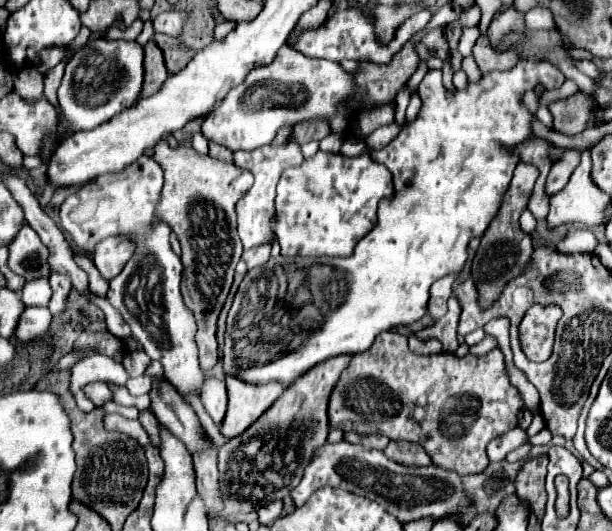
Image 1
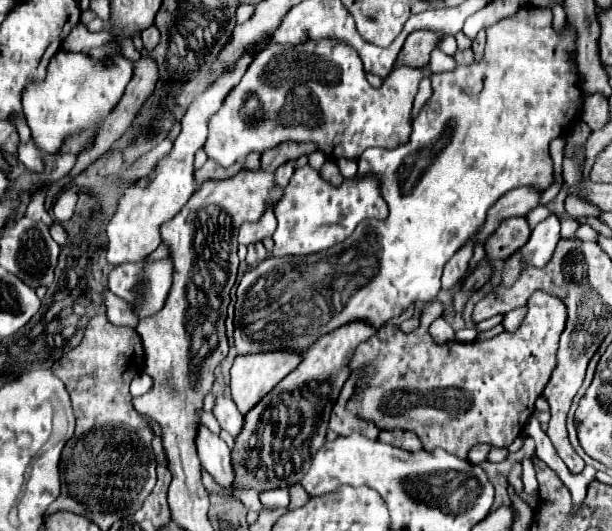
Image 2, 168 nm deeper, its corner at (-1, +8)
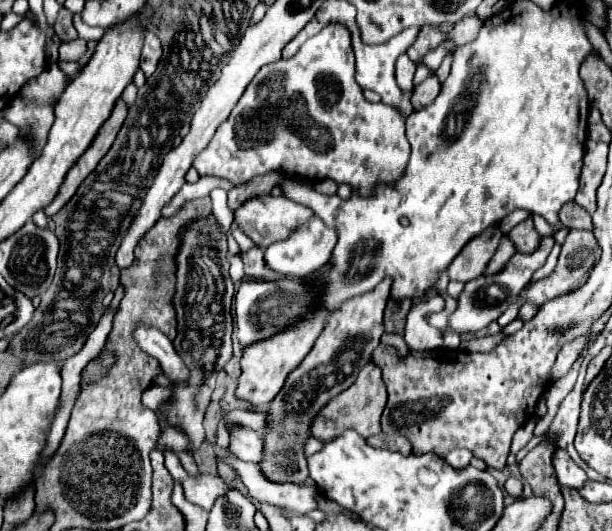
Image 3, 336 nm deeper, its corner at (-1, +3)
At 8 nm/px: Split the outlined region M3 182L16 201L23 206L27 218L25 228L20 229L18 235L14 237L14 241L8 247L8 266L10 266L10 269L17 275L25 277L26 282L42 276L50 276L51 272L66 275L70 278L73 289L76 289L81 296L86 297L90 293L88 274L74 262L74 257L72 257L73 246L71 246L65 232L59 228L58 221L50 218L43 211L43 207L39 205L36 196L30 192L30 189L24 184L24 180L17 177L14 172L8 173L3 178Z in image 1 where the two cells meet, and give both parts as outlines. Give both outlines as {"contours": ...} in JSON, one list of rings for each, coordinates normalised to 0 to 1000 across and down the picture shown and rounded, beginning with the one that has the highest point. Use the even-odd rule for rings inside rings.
{"contours":[[[[23,324],[13,326],[5,335],[5,343],[21,371],[25,371],[26,379],[33,380],[33,386],[38,388],[44,422],[62,439],[69,458],[78,465],[78,499],[82,501],[83,512],[111,520],[119,537],[119,544],[124,544],[132,557],[141,559],[141,556],[147,552],[144,544],[144,516],[131,507],[124,493],[121,493],[121,484],[118,484],[119,463],[116,463],[116,456],[113,456],[106,437],[96,429],[95,416],[82,411],[78,403],[70,397],[70,390],[64,386],[59,369],[49,362],[49,356],[39,347],[39,339],[36,339],[34,333],[28,333]]],[[[42,422],[41,429],[33,431],[13,473],[13,501],[28,518],[41,522],[42,531],[82,520],[80,469],[49,424]]]]}

